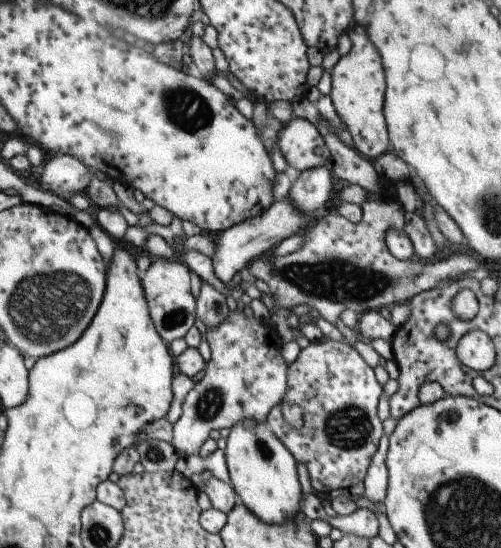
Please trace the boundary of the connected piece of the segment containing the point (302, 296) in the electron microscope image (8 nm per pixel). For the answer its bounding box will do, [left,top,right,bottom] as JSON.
[248,198,483,344]

